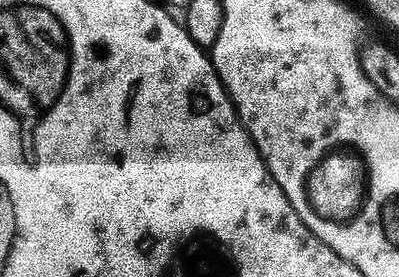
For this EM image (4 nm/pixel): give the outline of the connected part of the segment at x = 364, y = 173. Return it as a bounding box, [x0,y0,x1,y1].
[302,138,370,226]

